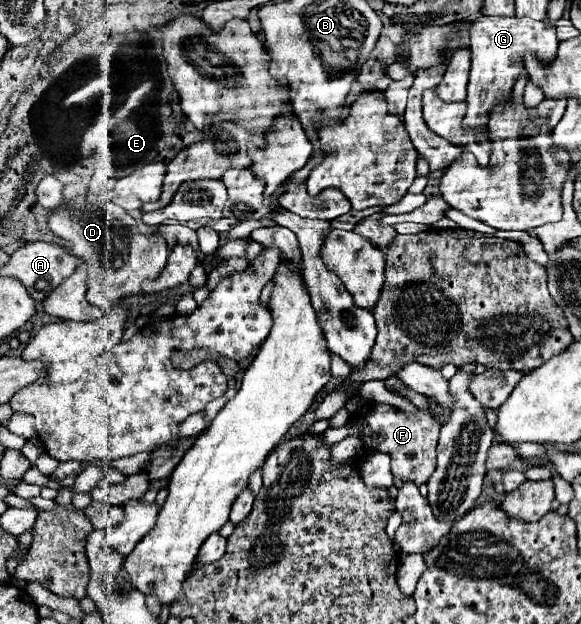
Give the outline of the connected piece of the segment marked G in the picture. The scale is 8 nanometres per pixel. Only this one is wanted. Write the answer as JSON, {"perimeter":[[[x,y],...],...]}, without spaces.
{"perimeter":[[[484,17],[474,19],[470,27],[470,51],[472,51],[472,69],[466,97],[466,117],[462,121],[464,129],[472,133],[484,133],[490,121],[490,109],[508,101],[516,79],[522,73],[522,57],[526,51],[532,51],[542,63],[552,63],[558,51],[556,27],[518,17]]]}

